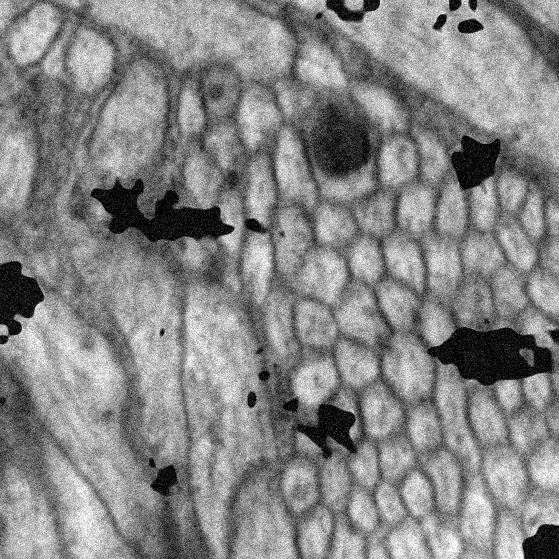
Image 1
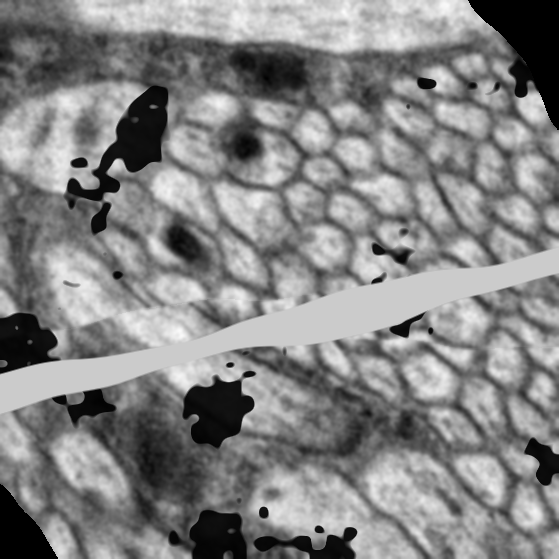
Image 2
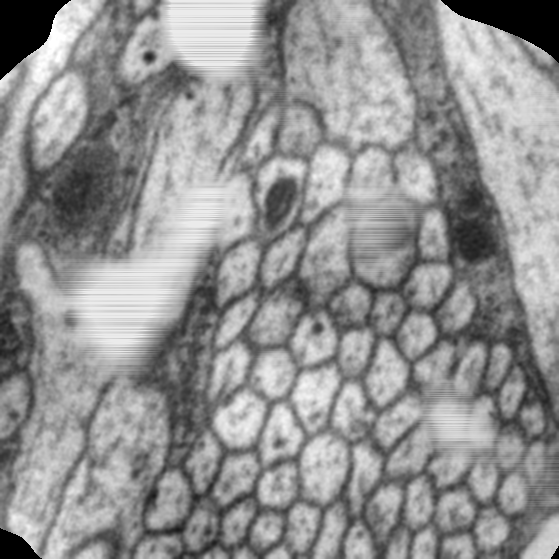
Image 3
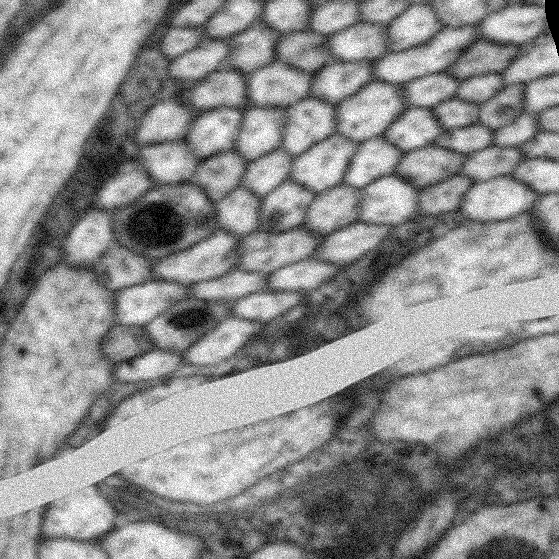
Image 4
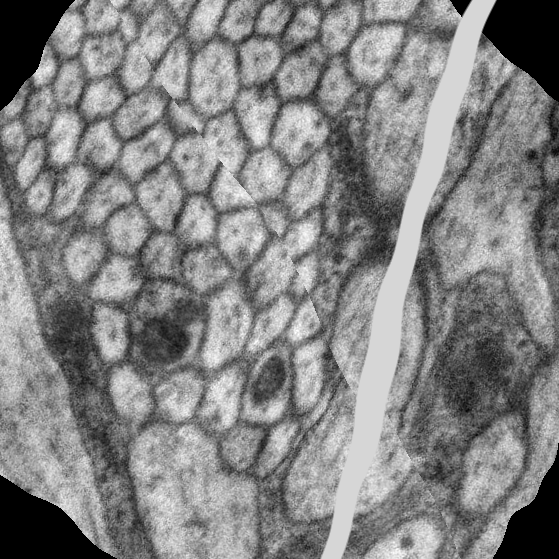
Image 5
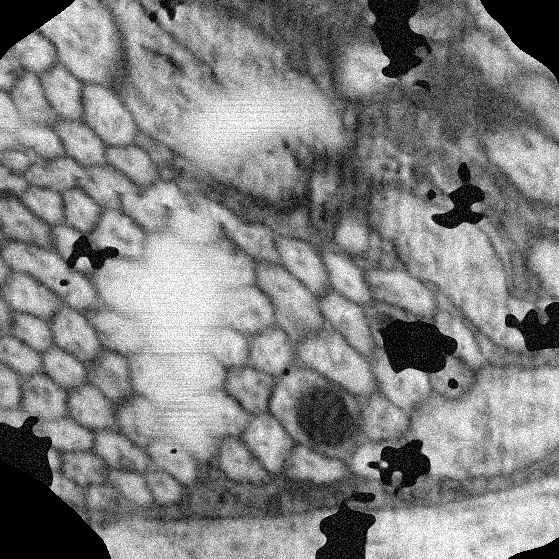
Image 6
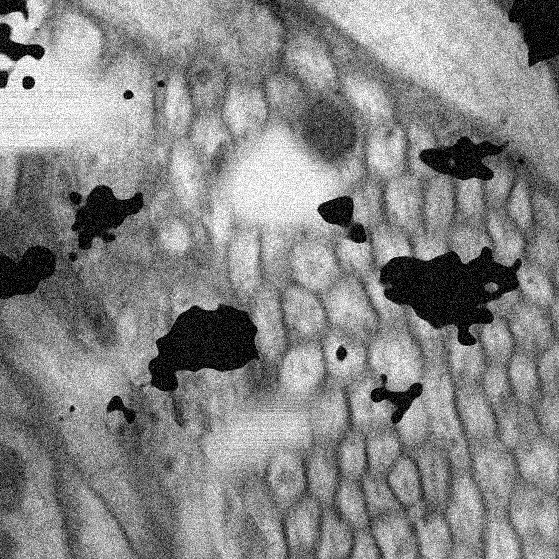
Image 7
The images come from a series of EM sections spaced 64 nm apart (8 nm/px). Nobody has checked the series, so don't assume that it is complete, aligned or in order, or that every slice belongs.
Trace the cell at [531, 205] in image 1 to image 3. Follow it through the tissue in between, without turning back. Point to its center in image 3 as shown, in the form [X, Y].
[514, 387]

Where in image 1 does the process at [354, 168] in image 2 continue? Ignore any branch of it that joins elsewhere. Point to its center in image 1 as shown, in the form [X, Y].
[414, 211]

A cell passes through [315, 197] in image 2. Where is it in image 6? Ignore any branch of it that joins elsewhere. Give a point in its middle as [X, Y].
[272, 352]

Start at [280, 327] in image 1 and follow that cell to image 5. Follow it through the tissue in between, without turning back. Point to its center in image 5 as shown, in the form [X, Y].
[308, 186]

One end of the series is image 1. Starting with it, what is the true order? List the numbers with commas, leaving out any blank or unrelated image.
1, 7, 6, 4, 5, 3, 2

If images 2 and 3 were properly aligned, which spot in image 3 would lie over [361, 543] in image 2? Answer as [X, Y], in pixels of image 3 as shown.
[52, 421]

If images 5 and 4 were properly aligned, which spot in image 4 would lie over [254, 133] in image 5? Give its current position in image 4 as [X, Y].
[365, 169]

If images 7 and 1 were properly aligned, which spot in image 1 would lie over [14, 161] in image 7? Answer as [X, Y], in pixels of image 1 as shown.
[27, 176]

